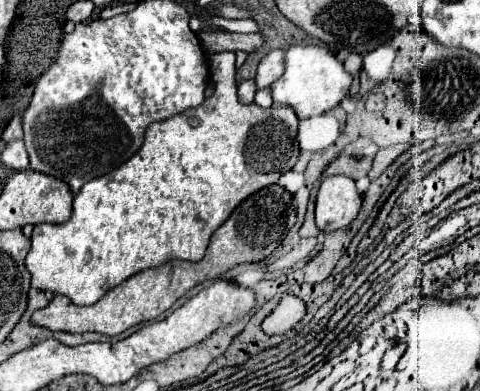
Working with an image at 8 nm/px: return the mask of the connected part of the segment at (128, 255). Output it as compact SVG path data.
M234 52L210 56L210 72L216 82L216 90L210 98L198 108L188 108L186 112L150 124L142 148L126 164L80 188L74 196L72 218L68 222L34 226L32 248L26 256L32 288L64 294L74 304L88 306L136 272L174 258L196 262L204 256L214 230L224 224L246 196L278 182L278 178L296 164L298 118L294 110L288 106L260 108L256 104L242 104L236 96Z

